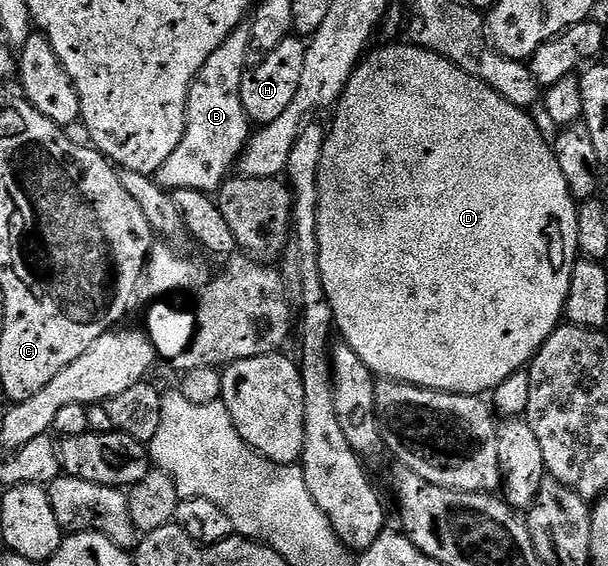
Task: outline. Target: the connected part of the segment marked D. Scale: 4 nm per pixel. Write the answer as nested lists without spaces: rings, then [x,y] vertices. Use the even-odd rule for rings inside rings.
[[[404,43],[404,45],[387,45],[384,49],[368,52],[355,68],[354,75],[349,79],[345,91],[341,95],[339,104],[334,110],[335,122],[327,129],[327,141],[323,144],[323,154],[321,155],[321,167],[319,168],[319,210],[317,211],[317,239],[319,240],[319,274],[321,283],[325,287],[327,301],[333,307],[335,316],[335,328],[338,336],[351,348],[357,351],[361,363],[369,367],[376,378],[389,381],[403,381],[406,385],[416,385],[422,389],[439,389],[443,393],[465,393],[468,395],[487,395],[497,388],[509,375],[526,370],[530,366],[531,360],[537,355],[537,351],[553,335],[553,331],[564,320],[567,312],[567,300],[571,290],[571,280],[573,279],[573,267],[577,258],[580,256],[579,244],[577,243],[577,215],[579,205],[575,196],[569,191],[569,183],[565,183],[565,175],[561,173],[561,163],[557,163],[555,150],[543,138],[541,130],[535,126],[532,115],[526,109],[518,109],[513,103],[506,101],[497,91],[479,81],[473,75],[461,71],[449,59],[437,55],[433,51],[423,49],[419,45]]]

